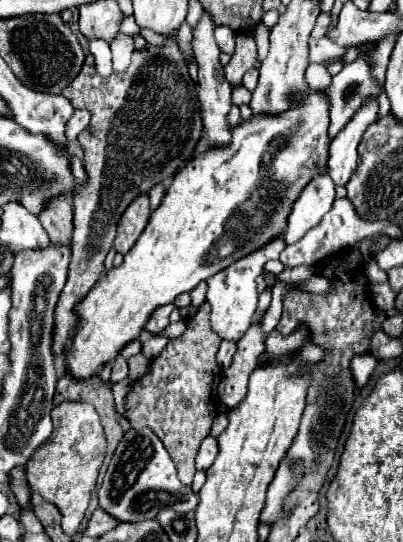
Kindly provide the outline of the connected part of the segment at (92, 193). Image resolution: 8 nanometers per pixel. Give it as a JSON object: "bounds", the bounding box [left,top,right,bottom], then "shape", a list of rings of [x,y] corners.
{"bounds":[52,38,202,356],"shape":[[[170,38],[168,44],[162,48],[148,46],[148,50],[142,52],[136,50],[130,68],[124,74],[110,74],[106,78],[100,78],[96,74],[94,58],[88,56],[84,60],[80,74],[70,82],[70,86],[62,90],[62,96],[68,98],[74,108],[88,110],[92,118],[88,128],[78,134],[78,142],[84,150],[84,168],[88,180],[86,184],[78,186],[74,194],[72,258],[70,258],[68,282],[60,294],[56,314],[54,314],[56,316],[56,330],[54,330],[54,344],[52,344],[54,356],[64,354],[68,338],[72,338],[74,334],[74,328],[78,324],[74,306],[84,298],[86,292],[90,292],[90,288],[104,274],[104,258],[112,248],[118,218],[122,216],[126,206],[134,200],[134,196],[148,192],[154,184],[164,182],[168,176],[172,176],[192,154],[202,134],[202,120],[198,114],[198,86],[190,80],[188,64],[178,50],[176,38]]]}

